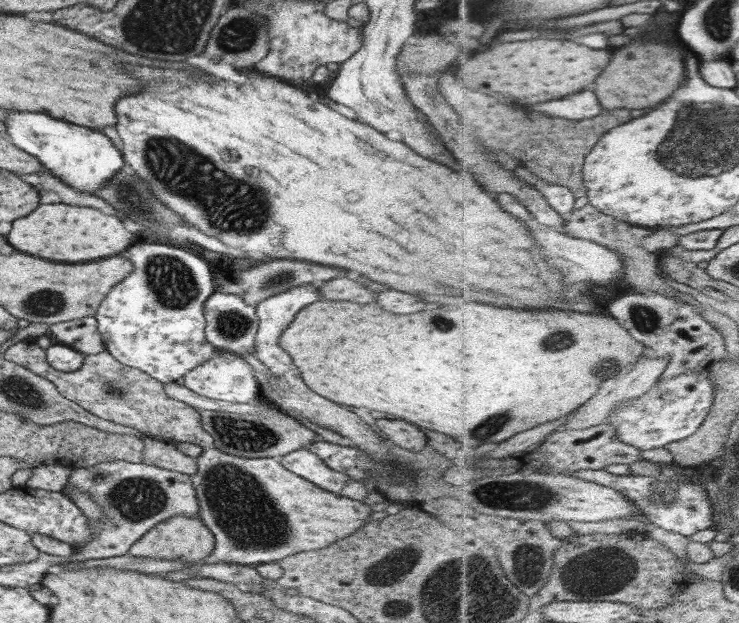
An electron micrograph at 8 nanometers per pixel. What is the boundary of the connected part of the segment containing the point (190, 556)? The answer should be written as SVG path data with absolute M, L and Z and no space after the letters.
M174 516L159 522L156 527L136 541L127 555L130 557L161 558L162 560L180 559L186 562L199 562L210 557L215 549L213 533L204 525L198 516Z

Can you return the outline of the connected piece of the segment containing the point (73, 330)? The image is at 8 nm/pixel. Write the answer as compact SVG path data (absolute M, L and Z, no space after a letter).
M94 315L72 321L59 322L50 325L52 336L63 345L85 355L100 354L107 346L98 331L98 324Z

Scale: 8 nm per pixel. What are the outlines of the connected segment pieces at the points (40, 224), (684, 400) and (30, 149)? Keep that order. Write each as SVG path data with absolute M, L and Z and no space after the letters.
M44 204L38 206L36 212L16 220L12 224L12 232L6 238L16 250L28 252L32 256L48 258L54 262L88 262L124 252L128 246L132 246L134 234L128 232L116 216L106 216L100 210Z
M709 371L687 372L678 378L662 378L651 392L639 400L623 402L623 405L611 414L609 422L619 430L620 438L642 450L662 448L672 442L694 436L700 426L706 422L712 412L716 398L716 386Z
M6 111L8 113L8 119L4 124L8 127L6 132L13 138L13 144L16 144L18 148L22 148L24 152L36 156L40 162L60 162L60 164L44 164L56 178L60 178L66 186L78 190L78 192L96 192L100 190L106 183L110 183L112 177L125 165L121 151L110 142L110 138L106 138L104 134L100 132L94 132L94 130L88 130L84 126L74 126L70 122L60 122L60 120L54 120L46 114L26 114L26 112L18 111Z

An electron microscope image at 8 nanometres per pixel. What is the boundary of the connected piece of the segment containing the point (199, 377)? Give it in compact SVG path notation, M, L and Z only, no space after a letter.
M217 349L211 359L189 370L183 377L182 384L192 392L224 402L250 403L262 394L252 365L245 357L224 349Z

